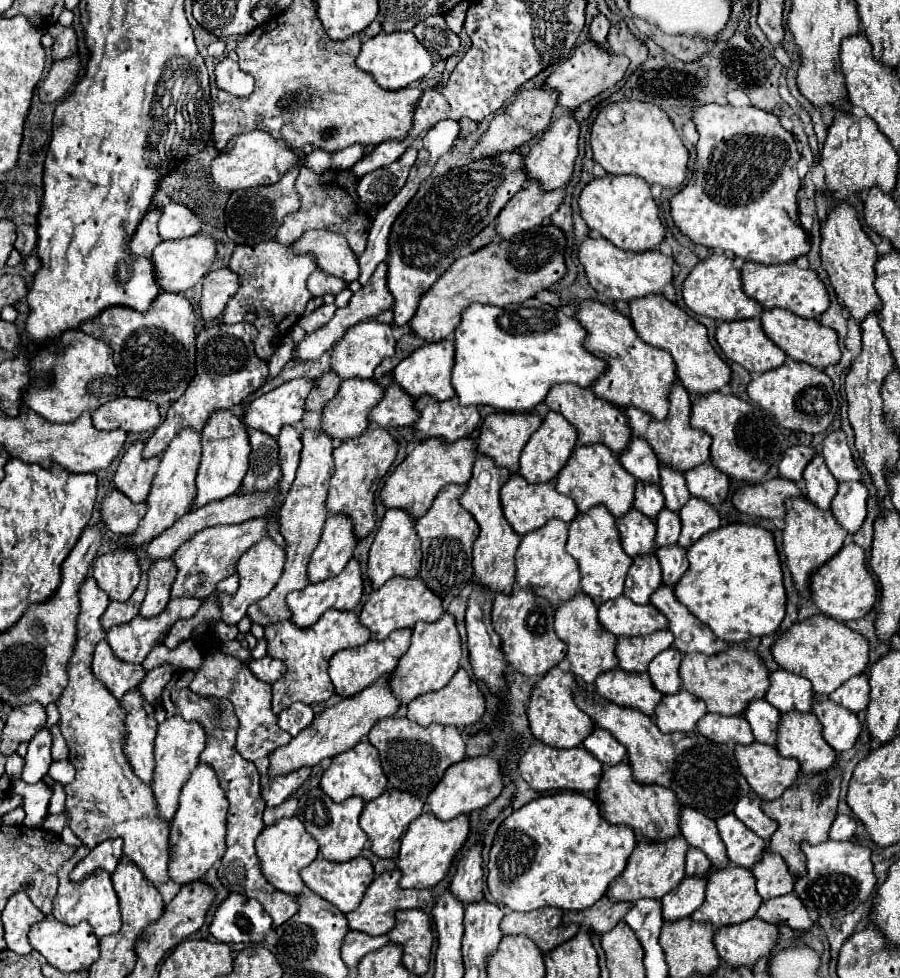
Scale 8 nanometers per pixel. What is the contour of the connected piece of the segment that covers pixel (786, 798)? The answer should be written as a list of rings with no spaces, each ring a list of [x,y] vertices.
[[[833,764],[829,770],[821,770],[817,774],[799,774],[799,778],[783,792],[777,800],[763,800],[761,810],[777,820],[779,828],[771,836],[769,848],[771,852],[777,852],[787,862],[793,876],[805,874],[805,854],[801,852],[799,844],[807,840],[809,844],[821,844],[829,838],[829,828],[837,814],[837,800],[839,800],[839,788],[841,788],[843,772],[837,764]]]

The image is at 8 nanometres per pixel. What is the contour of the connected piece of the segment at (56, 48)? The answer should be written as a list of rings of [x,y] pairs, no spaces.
[[[53,24],[47,28],[47,34],[53,36],[53,60],[63,60],[77,52],[77,36],[71,26],[65,28],[61,24]]]

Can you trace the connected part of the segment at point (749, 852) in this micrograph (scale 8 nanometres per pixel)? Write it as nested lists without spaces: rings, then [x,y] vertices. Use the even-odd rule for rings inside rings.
[[[725,814],[715,820],[719,828],[719,836],[727,848],[727,856],[733,864],[751,868],[763,854],[765,842],[757,838],[757,834],[749,832],[749,828],[735,818],[735,814]]]

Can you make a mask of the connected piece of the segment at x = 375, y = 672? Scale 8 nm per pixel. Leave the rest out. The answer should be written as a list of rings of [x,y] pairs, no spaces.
[[[397,630],[393,634],[389,634],[385,640],[377,642],[377,640],[369,640],[363,646],[357,648],[347,648],[337,652],[331,660],[329,660],[329,678],[335,686],[335,692],[343,698],[357,694],[357,690],[363,690],[367,686],[371,686],[379,676],[383,676],[385,672],[393,672],[397,668],[399,658],[407,652],[411,644],[411,630]]]

